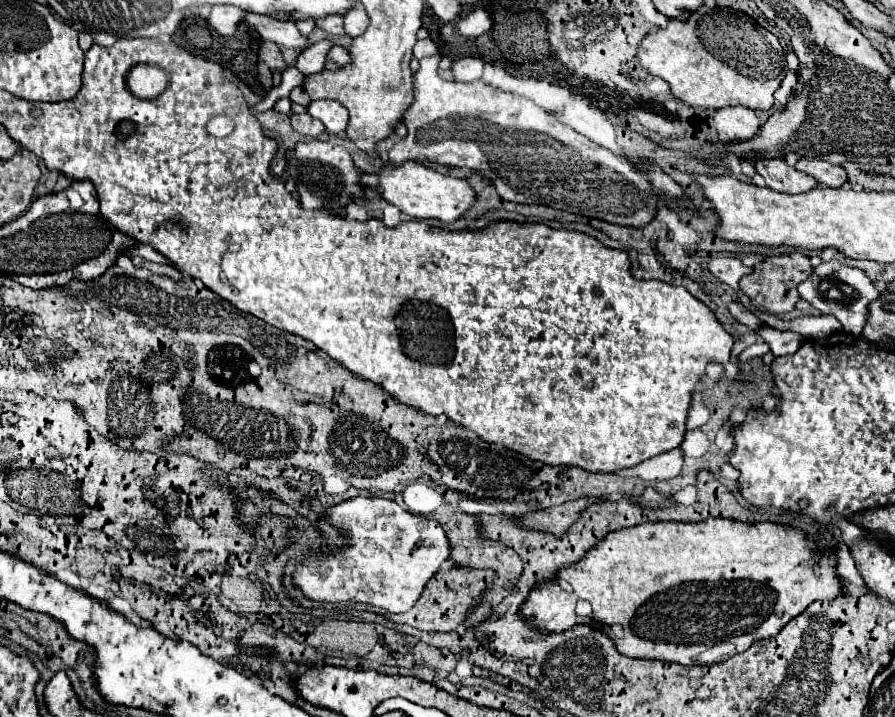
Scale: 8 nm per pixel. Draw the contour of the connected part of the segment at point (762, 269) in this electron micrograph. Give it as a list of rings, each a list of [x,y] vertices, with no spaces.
[[[802,252],[768,256],[754,266],[752,274],[748,274],[740,280],[740,290],[752,300],[754,306],[760,306],[760,308],[764,308],[772,314],[784,314],[784,312],[790,312],[796,306],[796,302],[800,298],[798,292],[796,292],[796,286],[800,282],[804,282],[804,278],[808,278],[810,274],[812,274],[810,258]]]

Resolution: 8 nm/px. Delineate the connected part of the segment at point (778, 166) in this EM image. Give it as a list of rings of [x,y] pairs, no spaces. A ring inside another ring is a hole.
[[[758,158],[754,160],[754,168],[766,180],[766,186],[778,192],[800,194],[818,186],[818,182],[808,178],[806,174],[790,168],[784,158]]]

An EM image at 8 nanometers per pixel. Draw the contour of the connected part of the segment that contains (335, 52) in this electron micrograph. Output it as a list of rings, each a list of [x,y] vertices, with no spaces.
[[[334,46],[330,52],[328,52],[328,60],[336,66],[348,66],[350,58],[348,58],[348,48],[344,46]]]

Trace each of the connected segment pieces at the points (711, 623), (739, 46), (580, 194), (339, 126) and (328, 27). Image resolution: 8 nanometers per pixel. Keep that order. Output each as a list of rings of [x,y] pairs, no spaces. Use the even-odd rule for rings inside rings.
[[[708,518],[696,524],[690,522],[646,522],[640,526],[624,528],[610,532],[608,538],[604,538],[596,548],[592,548],[576,566],[562,568],[552,582],[542,582],[538,584],[528,600],[522,604],[520,614],[526,618],[536,618],[536,624],[540,630],[548,632],[562,632],[572,628],[574,624],[586,622],[584,616],[576,614],[576,600],[586,600],[592,606],[592,618],[596,622],[602,622],[602,630],[616,642],[616,648],[620,654],[630,656],[630,658],[650,658],[650,660],[664,660],[664,662],[678,662],[684,666],[702,666],[702,664],[716,664],[724,662],[734,654],[740,654],[748,650],[754,642],[762,638],[770,638],[778,634],[794,616],[798,616],[810,602],[814,600],[832,600],[842,594],[842,584],[836,576],[836,562],[832,560],[830,552],[824,550],[824,554],[816,552],[816,544],[812,544],[800,530],[780,526],[780,524],[770,524],[770,522],[760,522],[760,524],[744,524],[736,520],[724,520],[724,518]]]
[[[716,4],[694,10],[684,22],[670,18],[666,28],[658,28],[658,32],[642,40],[638,58],[650,74],[670,84],[676,98],[712,110],[738,104],[768,110],[774,104],[776,88],[788,72],[786,52],[772,32],[748,14]]]
[[[440,54],[422,58],[420,70],[412,76],[414,102],[402,118],[408,134],[388,152],[390,162],[416,160],[468,166],[482,170],[504,200],[546,204],[622,226],[640,228],[648,224],[656,216],[656,206],[666,204],[662,194],[692,208],[682,188],[658,166],[652,166],[648,174],[634,168],[590,138],[556,122],[530,98],[490,88],[482,80],[470,84],[446,82],[438,76],[438,62]]]
[[[314,100],[306,106],[306,112],[312,118],[318,118],[328,132],[340,134],[346,130],[348,124],[348,110],[334,100]]]
[[[328,14],[324,18],[316,18],[314,22],[316,22],[318,28],[322,28],[322,30],[326,30],[330,34],[344,34],[344,30],[342,30],[342,16],[340,14]]]

